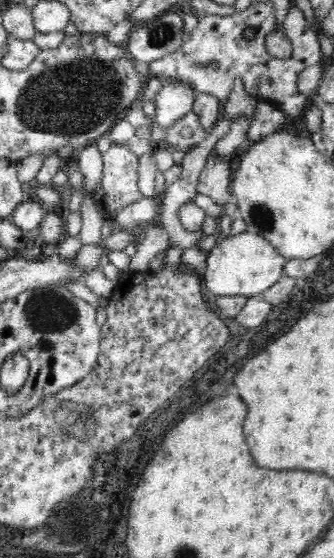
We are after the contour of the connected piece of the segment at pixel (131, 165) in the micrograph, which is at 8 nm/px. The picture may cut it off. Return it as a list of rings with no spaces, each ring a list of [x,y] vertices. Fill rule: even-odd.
[[[114,145],[103,154],[102,204],[108,214],[120,211],[136,202],[141,196],[137,185],[139,158],[128,145]]]

